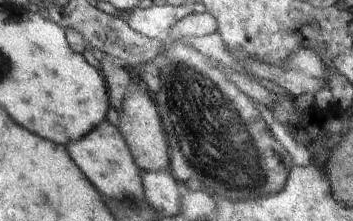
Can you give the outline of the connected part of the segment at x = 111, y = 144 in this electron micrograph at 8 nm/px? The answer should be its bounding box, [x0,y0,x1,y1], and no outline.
[66,121,145,202]

